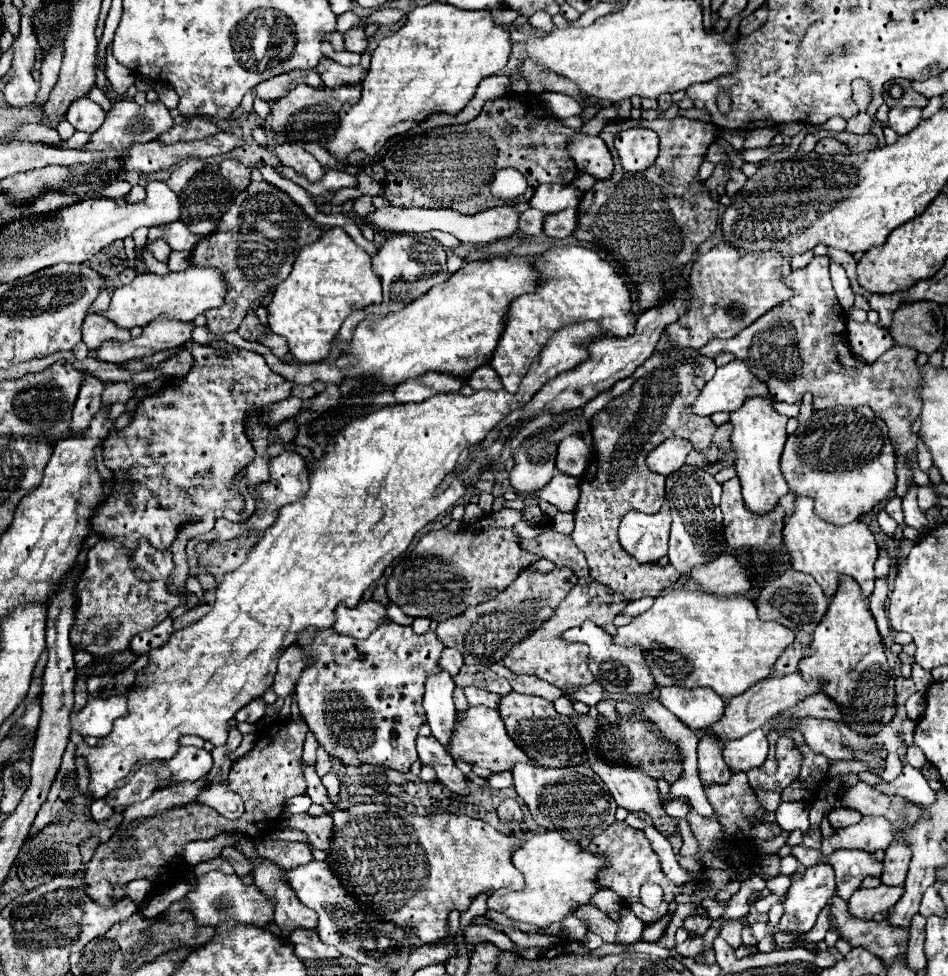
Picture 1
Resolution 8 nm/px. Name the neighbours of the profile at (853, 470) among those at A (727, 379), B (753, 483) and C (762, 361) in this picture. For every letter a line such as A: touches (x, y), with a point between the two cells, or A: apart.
A: apart
B: touches (780, 464)
C: touches (875, 415)

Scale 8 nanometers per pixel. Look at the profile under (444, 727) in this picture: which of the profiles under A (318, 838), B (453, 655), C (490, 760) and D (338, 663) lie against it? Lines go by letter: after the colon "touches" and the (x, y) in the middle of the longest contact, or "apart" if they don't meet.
A: apart
B: touches (446, 670)
C: touches (451, 730)
D: touches (423, 693)

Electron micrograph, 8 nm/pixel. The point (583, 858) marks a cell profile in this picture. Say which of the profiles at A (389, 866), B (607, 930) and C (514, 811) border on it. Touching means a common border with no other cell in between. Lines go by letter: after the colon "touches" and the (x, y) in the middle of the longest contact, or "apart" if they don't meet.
A: touches (518, 870)
B: touches (579, 905)
C: apart

